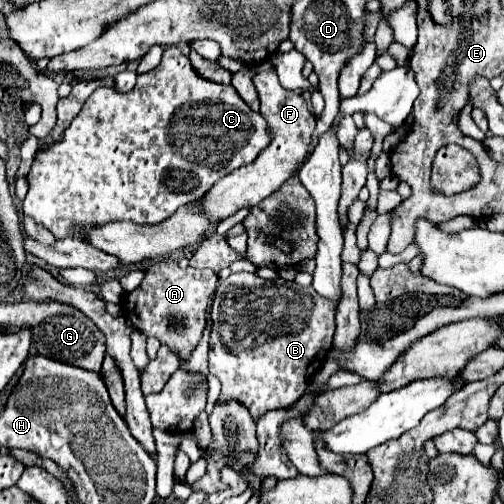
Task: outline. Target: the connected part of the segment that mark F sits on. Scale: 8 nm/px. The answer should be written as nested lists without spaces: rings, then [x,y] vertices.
[[[273,69],[267,73],[257,73],[253,77],[253,83],[261,99],[261,115],[267,121],[271,143],[257,155],[253,163],[239,167],[237,171],[233,171],[233,175],[221,179],[211,187],[209,193],[205,193],[205,211],[213,219],[225,219],[243,207],[255,207],[257,203],[261,203],[265,197],[275,193],[289,177],[293,177],[297,167],[305,163],[305,157],[309,155],[311,137],[317,121],[311,107],[311,93],[303,89],[283,89]]]

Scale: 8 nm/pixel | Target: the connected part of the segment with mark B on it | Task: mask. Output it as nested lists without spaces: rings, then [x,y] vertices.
[[[231,273],[227,279],[219,281],[215,289],[215,301],[211,307],[211,335],[209,335],[209,373],[221,381],[221,395],[241,401],[253,421],[259,421],[271,409],[281,409],[293,405],[311,375],[315,375],[333,341],[335,331],[335,311],[321,299],[313,287],[297,287],[295,281],[261,279],[255,273]]]

